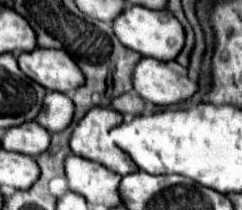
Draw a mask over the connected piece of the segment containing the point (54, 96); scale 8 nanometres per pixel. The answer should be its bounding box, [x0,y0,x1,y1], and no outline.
[36,92,74,132]

